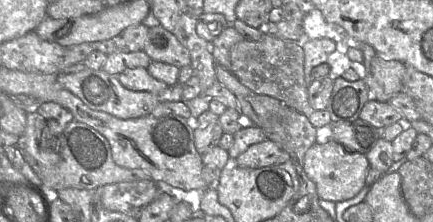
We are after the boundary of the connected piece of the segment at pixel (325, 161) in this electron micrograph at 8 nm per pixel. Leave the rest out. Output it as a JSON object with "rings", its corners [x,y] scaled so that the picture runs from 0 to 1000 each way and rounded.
{"rings":[[[774,631],[723,649],[702,703],[700,761],[709,797],[730,833],[739,896],[771,914],[815,892],[845,829],[845,784],[855,739],[843,694],[799,676]]]}

